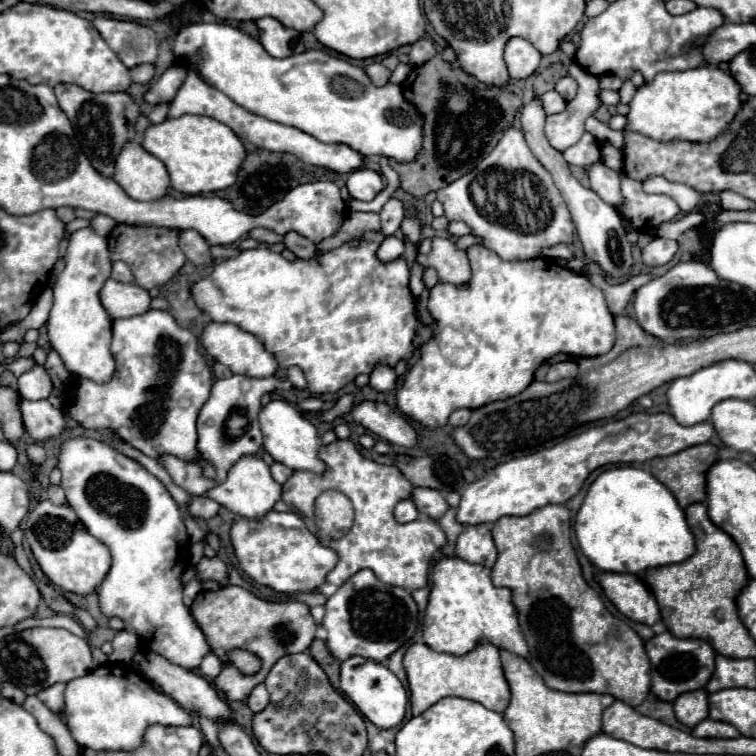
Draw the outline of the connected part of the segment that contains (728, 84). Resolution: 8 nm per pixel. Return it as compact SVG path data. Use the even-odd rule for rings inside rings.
M694 68L688 72L664 72L654 78L652 84L644 84L638 88L636 96L630 102L628 112L628 126L624 130L634 130L640 134L646 134L652 140L658 142L672 142L672 140L688 140L688 142L710 142L718 138L736 118L736 114L742 110L740 100L740 84L720 68Z

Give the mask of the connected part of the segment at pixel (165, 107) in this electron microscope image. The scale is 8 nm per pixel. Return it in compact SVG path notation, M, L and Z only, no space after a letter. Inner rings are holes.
M162 102L162 104L158 104L158 106L150 112L148 120L150 120L150 122L164 122L164 120L168 118L168 110L170 110L170 104L168 104L168 102Z

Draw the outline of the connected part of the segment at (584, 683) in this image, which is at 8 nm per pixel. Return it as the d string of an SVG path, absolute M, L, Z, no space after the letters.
M550 504L550 506L544 506L528 516L504 516L500 518L494 526L492 526L492 536L494 536L494 542L496 542L496 548L498 548L498 560L492 568L492 582L496 586L506 586L512 590L514 594L514 604L518 608L518 620L520 620L520 628L526 636L526 642L528 642L528 648L530 648L530 658L528 662L532 664L532 668L544 678L546 686L548 688L554 688L554 690L560 690L560 692L600 692L600 694L610 694L630 706L638 706L650 692L650 660L644 652L644 642L642 638L628 626L628 624L622 624L618 618L614 618L604 602L600 600L598 592L594 588L590 588L586 582L584 582L584 576L582 576L582 568L578 564L578 558L576 558L576 552L572 548L572 542L570 542L570 522L564 522L564 520L570 520L570 510L566 504Z

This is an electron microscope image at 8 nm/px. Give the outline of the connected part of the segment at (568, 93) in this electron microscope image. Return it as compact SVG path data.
M564 76L556 82L556 92L560 92L564 96L564 100L572 100L576 96L576 88L578 88L578 84L570 76Z

